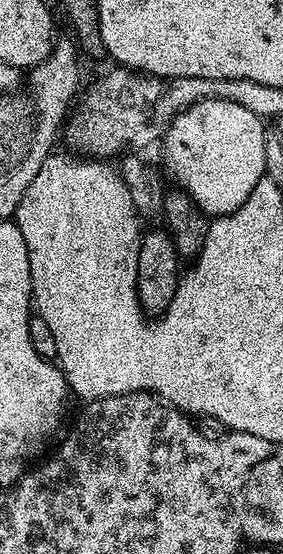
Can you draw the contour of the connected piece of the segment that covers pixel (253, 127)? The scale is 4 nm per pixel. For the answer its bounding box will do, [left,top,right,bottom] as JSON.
[163,99,265,217]

